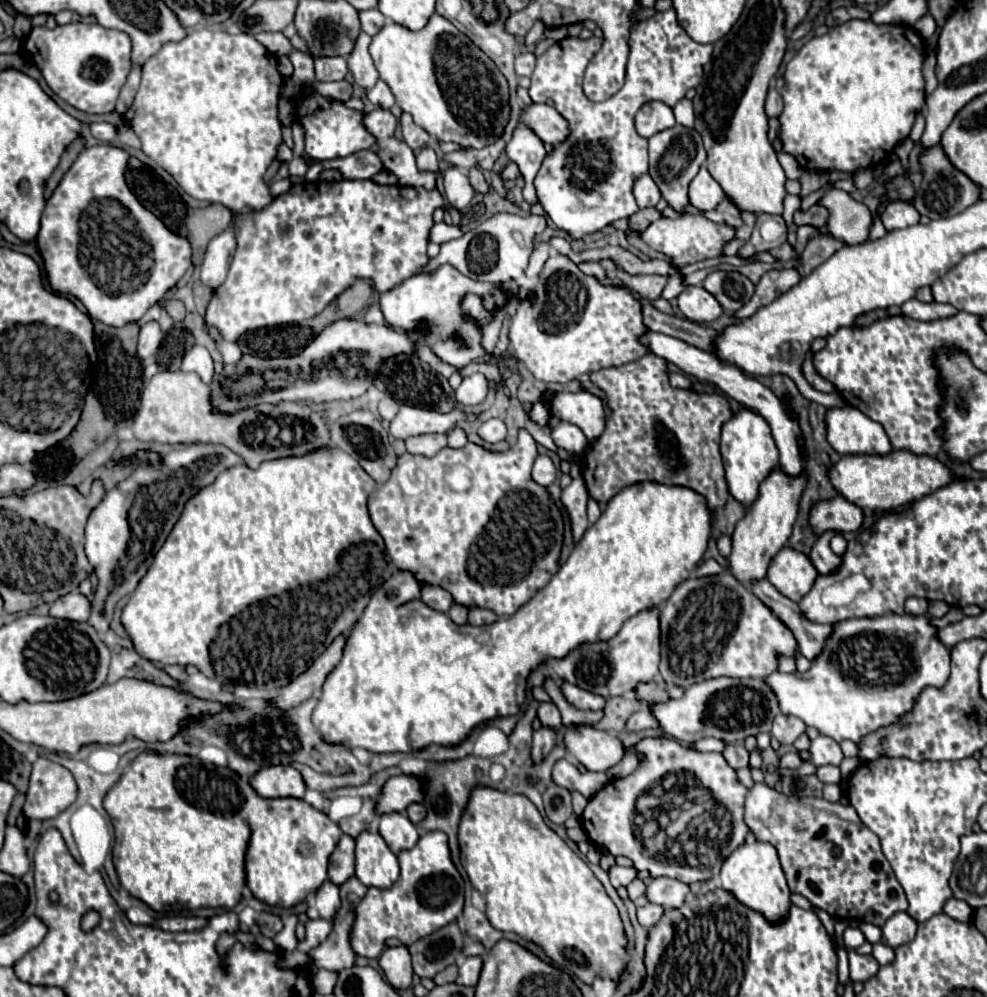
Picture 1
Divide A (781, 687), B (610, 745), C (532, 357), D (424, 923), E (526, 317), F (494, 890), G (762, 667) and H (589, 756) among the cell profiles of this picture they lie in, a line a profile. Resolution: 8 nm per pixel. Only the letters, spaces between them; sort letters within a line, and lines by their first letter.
A
B H
C E
D
F
G

